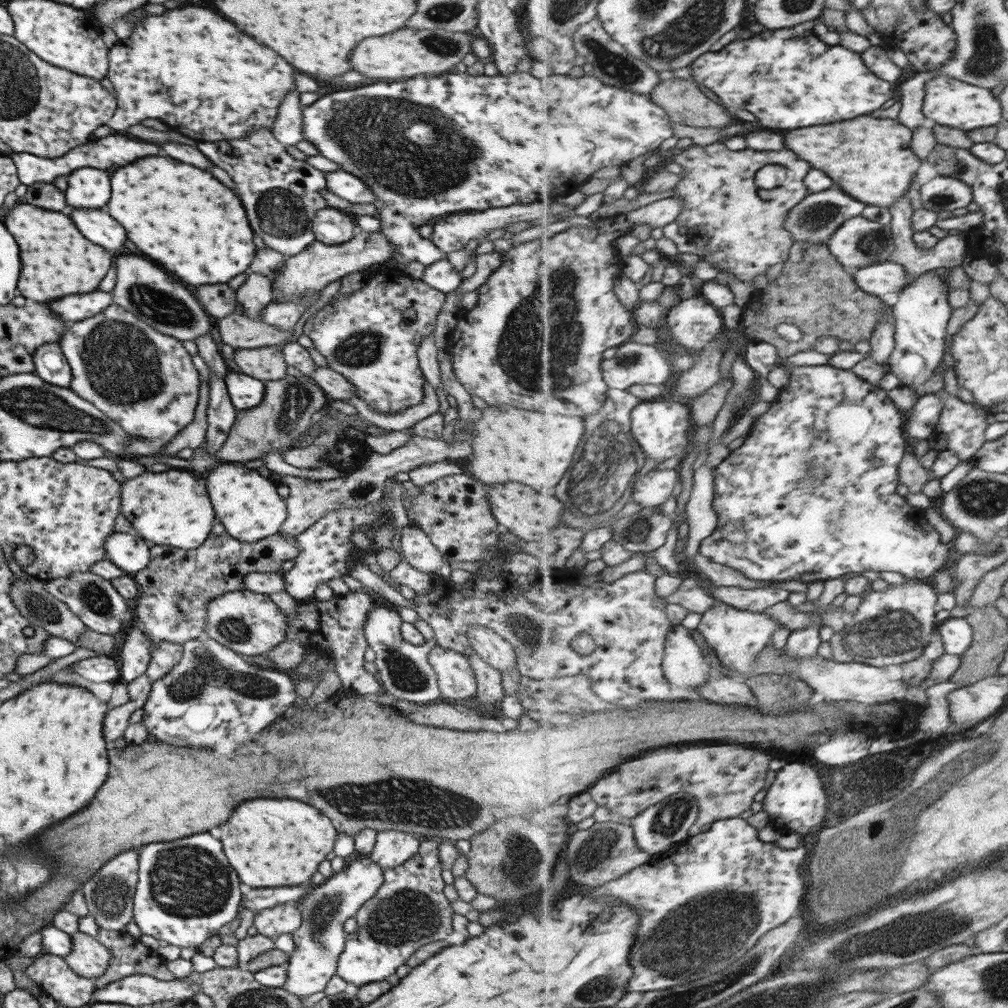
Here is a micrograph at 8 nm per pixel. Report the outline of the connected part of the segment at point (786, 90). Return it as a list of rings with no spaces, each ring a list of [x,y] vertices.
[[[820,18],[791,28],[775,30],[775,32],[765,29],[748,39],[734,39],[721,50],[706,52],[697,59],[696,62],[691,65],[693,80],[702,82],[708,89],[715,93],[726,109],[729,108],[731,112],[749,110],[749,112],[753,112],[753,114],[759,118],[759,122],[761,122],[763,126],[769,126],[769,128],[791,128],[791,130],[793,130],[793,128],[805,128],[805,126],[817,126],[817,124],[831,124],[831,122],[851,120],[851,118],[857,118],[857,116],[871,114],[871,112],[879,110],[887,100],[893,98],[893,94],[895,94],[895,92],[893,92],[893,84],[887,82],[887,80],[881,80],[879,76],[875,76],[875,74],[865,66],[865,62],[863,62],[863,58],[861,58],[861,53],[857,54],[857,52],[853,52],[853,49],[845,48],[844,45],[841,44],[829,46],[829,44],[825,44],[825,42],[819,40],[817,34],[815,34],[815,30],[813,30],[815,24],[819,22],[821,22]]]

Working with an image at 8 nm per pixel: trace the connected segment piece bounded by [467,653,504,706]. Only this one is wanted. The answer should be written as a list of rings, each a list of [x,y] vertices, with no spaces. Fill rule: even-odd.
[[[471,653],[471,656],[467,657],[467,661],[471,665],[476,680],[475,700],[483,706],[499,702],[504,695],[503,689],[501,689],[499,671],[483,662],[477,653]]]

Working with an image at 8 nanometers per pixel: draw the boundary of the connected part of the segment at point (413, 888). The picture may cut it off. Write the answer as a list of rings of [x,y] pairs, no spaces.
[[[421,839],[417,852],[405,862],[382,870],[382,883],[377,892],[354,914],[357,928],[355,932],[346,935],[343,950],[337,959],[335,975],[351,983],[355,988],[373,981],[383,981],[383,978],[391,976],[398,966],[403,965],[414,950],[428,942],[443,940],[452,932],[450,922],[453,911],[442,891],[444,883],[440,876],[437,845],[436,839]]]

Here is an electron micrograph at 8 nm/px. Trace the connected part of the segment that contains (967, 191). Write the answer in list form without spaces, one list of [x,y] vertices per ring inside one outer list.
[[[937,176],[920,188],[921,208],[932,210],[933,212],[943,213],[943,210],[953,213],[964,212],[965,207],[974,202],[973,189],[969,184],[957,178]]]

